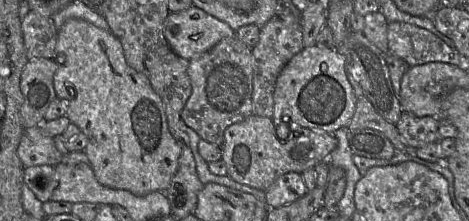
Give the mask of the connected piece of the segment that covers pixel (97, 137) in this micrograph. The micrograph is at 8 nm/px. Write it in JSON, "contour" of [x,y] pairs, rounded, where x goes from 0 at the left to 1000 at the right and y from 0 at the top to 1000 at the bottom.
{"contour":[[[149,86],[124,136],[113,389],[119,439],[141,462],[141,529],[183,615],[179,692],[203,805],[220,842],[305,887],[352,869],[380,769],[386,661],[360,588],[352,484],[316,353],[279,308],[252,172],[230,136],[173,90]]]}

